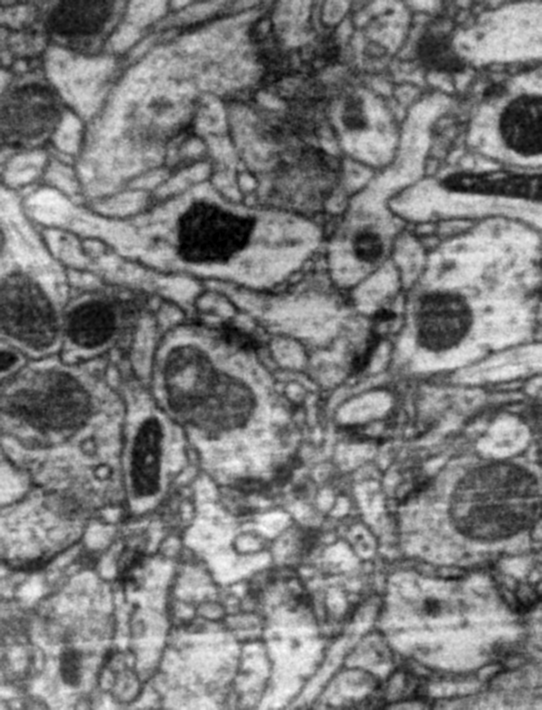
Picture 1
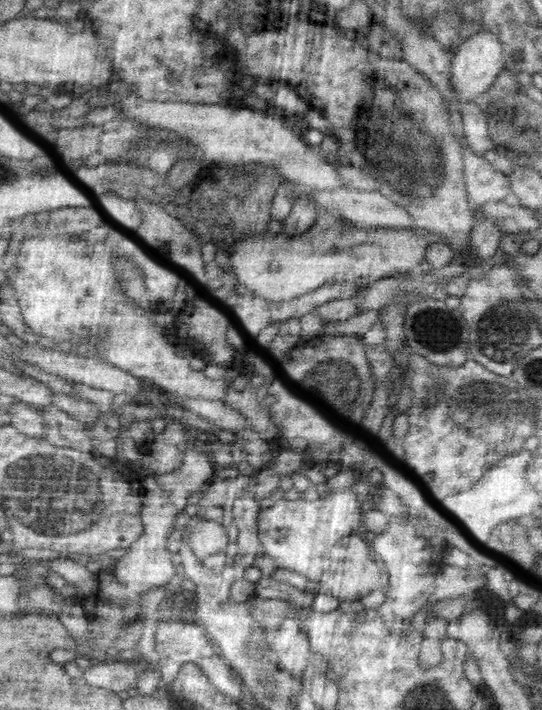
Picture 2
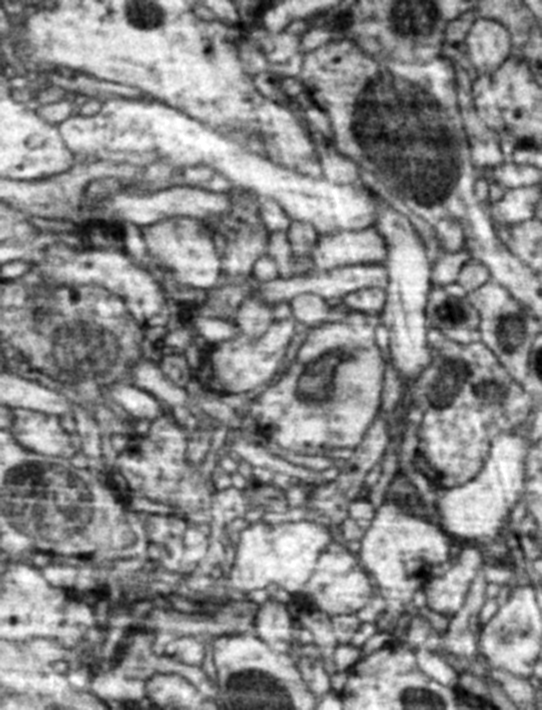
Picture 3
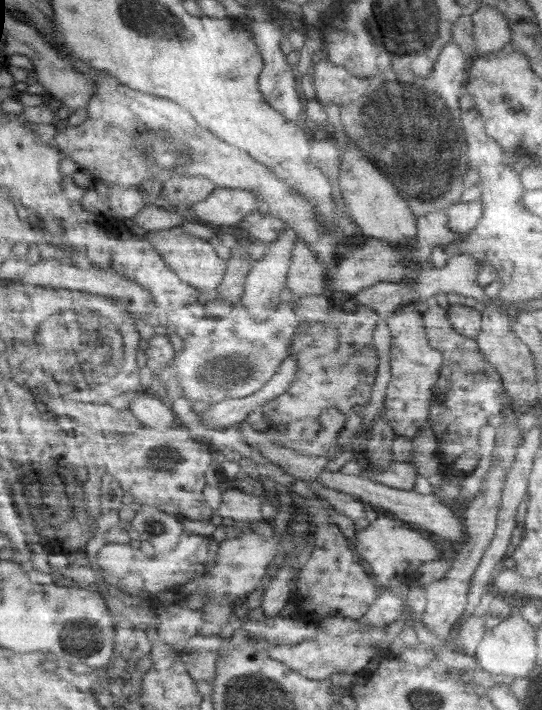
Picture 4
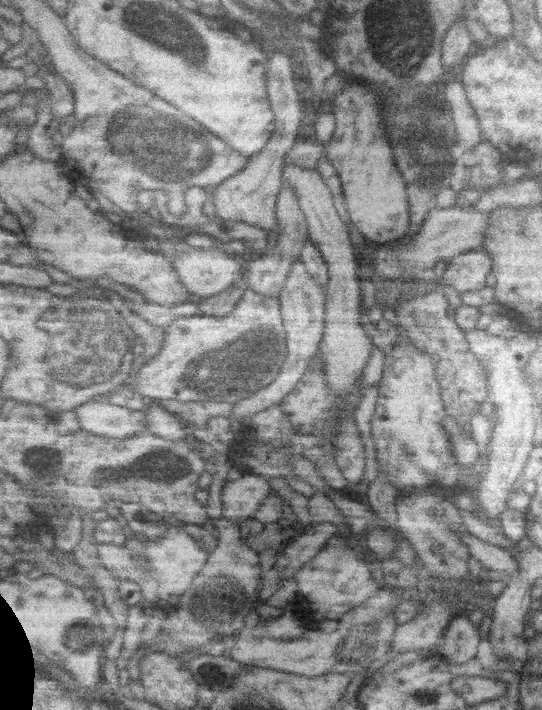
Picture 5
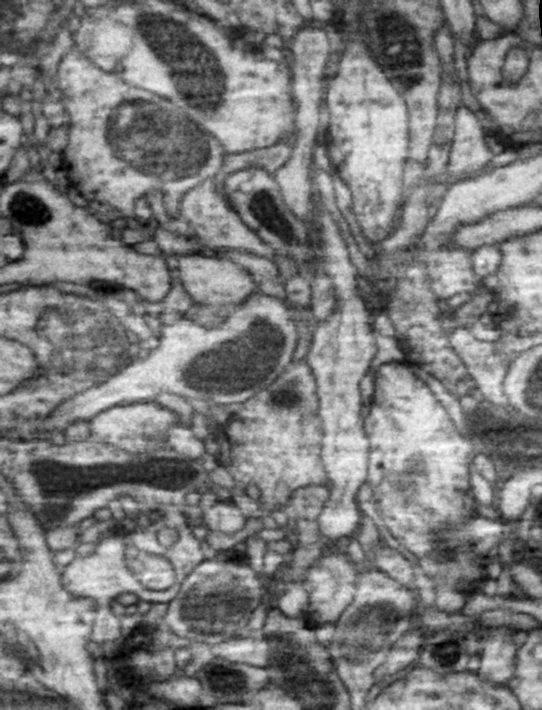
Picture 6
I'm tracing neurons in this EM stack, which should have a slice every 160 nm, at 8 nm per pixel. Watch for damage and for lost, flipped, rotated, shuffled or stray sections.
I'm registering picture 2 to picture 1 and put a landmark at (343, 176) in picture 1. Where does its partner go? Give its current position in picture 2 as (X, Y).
(189, 187)

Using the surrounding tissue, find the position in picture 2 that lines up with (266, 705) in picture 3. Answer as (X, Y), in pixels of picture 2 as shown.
(273, 697)

